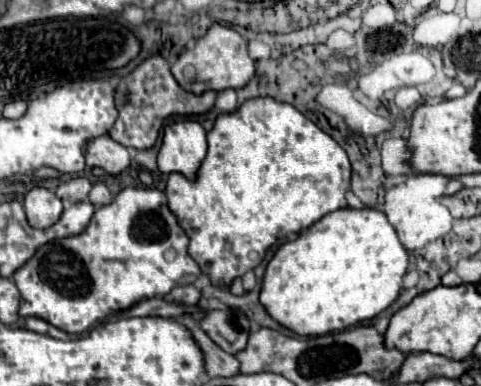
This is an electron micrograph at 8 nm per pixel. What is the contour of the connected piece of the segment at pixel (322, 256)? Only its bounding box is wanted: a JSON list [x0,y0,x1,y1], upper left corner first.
[261,208,409,336]

